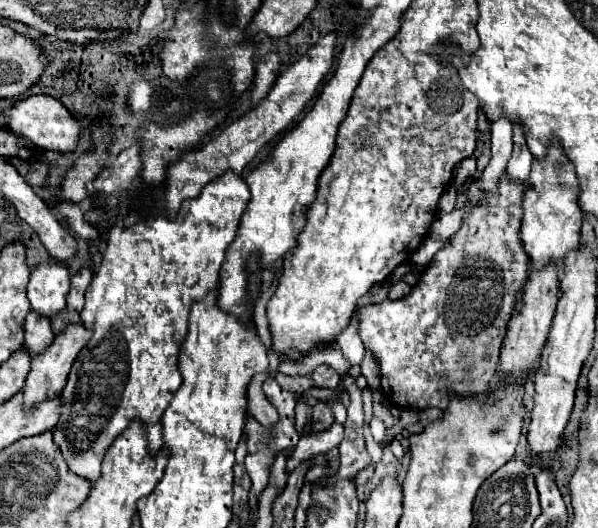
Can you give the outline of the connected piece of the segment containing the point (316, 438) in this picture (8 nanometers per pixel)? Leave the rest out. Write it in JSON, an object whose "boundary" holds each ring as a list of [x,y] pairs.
{"boundary":[[[337,422],[322,432],[303,435],[287,462],[287,473],[290,474],[302,461],[338,447],[343,438],[344,426]]]}

